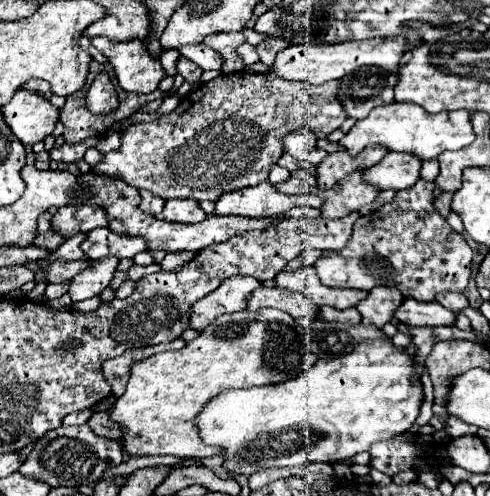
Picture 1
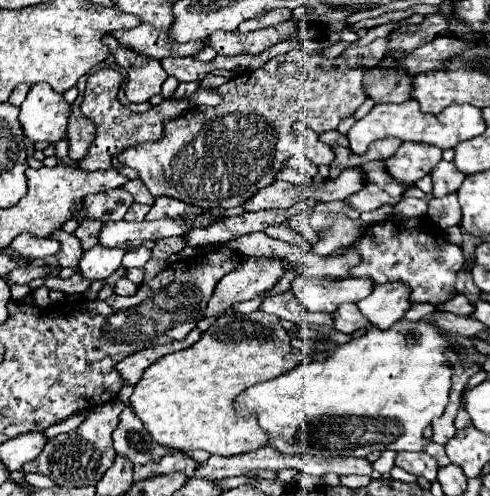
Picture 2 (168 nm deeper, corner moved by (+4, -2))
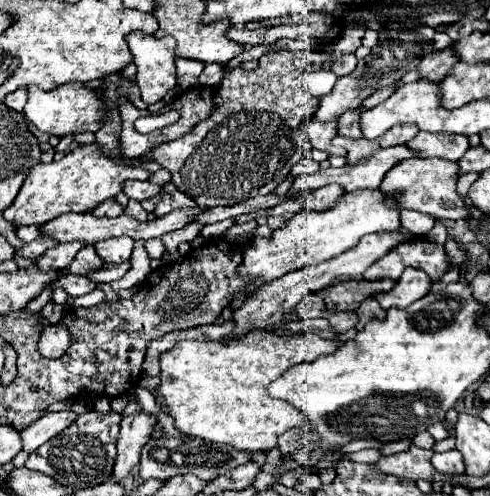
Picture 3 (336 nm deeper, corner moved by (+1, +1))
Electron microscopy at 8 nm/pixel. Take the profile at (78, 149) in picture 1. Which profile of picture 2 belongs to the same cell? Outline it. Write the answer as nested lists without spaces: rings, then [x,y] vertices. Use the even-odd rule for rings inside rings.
[[[102,68],[98,72],[94,72],[88,82],[86,82],[86,90],[84,90],[84,100],[82,100],[81,111],[94,124],[96,124],[96,136],[86,152],[86,156],[82,160],[76,162],[78,168],[86,170],[86,172],[94,172],[94,170],[108,170],[112,166],[112,156],[120,154],[124,148],[138,144],[138,142],[150,142],[150,140],[158,140],[162,134],[162,122],[180,116],[190,104],[186,100],[164,100],[158,106],[152,106],[148,112],[144,114],[136,114],[130,108],[122,106],[116,98],[118,88],[122,82],[122,74],[118,70],[112,68]]]

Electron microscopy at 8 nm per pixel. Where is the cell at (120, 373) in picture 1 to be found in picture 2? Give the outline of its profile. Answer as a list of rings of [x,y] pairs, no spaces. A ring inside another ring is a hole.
[[[192,330],[184,340],[180,342],[172,342],[172,344],[166,344],[166,346],[154,346],[154,348],[148,348],[148,350],[142,350],[142,352],[136,352],[128,358],[124,358],[120,364],[116,364],[116,370],[120,374],[120,378],[124,380],[124,386],[134,386],[144,370],[154,364],[160,356],[166,356],[166,354],[172,354],[172,352],[180,352],[184,348],[190,348],[196,340],[200,338],[200,330]]]

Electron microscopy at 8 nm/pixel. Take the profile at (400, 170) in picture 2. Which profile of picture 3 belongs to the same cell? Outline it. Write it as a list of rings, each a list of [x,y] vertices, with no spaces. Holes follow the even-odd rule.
[[[419,131],[407,145],[411,149],[417,149],[421,157],[443,157],[443,159],[459,161],[469,149],[469,139],[465,135]]]

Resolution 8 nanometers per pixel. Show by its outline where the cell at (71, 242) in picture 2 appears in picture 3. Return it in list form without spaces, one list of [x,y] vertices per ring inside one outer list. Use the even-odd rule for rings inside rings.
[[[85,245],[77,255],[75,261],[69,265],[69,273],[73,275],[87,275],[99,271],[103,267],[103,259],[97,255],[93,245]]]

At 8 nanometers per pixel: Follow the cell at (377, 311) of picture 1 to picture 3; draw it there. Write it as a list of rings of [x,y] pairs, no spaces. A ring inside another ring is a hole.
[[[405,269],[397,281],[397,287],[387,295],[379,295],[377,301],[381,303],[381,307],[385,311],[391,307],[407,307],[413,301],[425,297],[429,293],[431,285],[433,285],[433,281],[427,273],[423,273],[419,269]]]

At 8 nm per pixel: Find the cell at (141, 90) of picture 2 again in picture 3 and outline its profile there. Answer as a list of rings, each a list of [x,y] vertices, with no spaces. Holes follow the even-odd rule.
[[[131,33],[127,37],[133,61],[137,65],[137,85],[147,105],[161,101],[177,85],[175,75],[175,39]]]

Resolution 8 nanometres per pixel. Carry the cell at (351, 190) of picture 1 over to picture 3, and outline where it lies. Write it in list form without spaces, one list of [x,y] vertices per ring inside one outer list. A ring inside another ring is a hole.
[[[427,157],[427,159],[411,159],[401,161],[387,173],[383,179],[381,189],[385,193],[397,193],[399,203],[405,209],[415,209],[421,213],[429,213],[435,219],[467,219],[469,217],[469,201],[467,197],[457,193],[457,179],[459,179],[459,165],[457,161]]]

